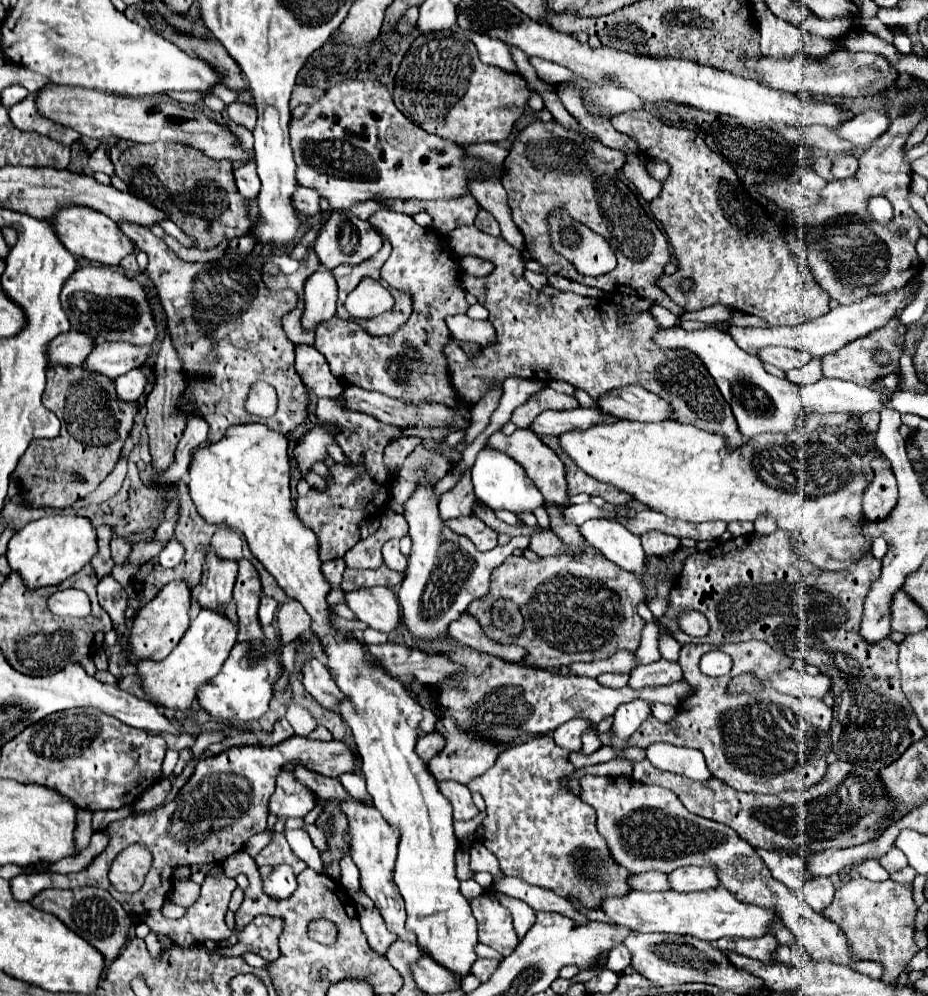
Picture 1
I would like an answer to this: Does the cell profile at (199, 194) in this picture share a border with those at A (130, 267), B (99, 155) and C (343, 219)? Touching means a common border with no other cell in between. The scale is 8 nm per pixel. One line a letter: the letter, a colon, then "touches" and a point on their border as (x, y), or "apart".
A: apart
B: touches (110, 160)
C: apart

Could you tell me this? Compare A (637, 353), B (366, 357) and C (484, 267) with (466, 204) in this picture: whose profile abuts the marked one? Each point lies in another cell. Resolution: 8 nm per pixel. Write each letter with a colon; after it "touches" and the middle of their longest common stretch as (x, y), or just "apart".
A: touches (458, 226)
B: touches (436, 231)
C: apart

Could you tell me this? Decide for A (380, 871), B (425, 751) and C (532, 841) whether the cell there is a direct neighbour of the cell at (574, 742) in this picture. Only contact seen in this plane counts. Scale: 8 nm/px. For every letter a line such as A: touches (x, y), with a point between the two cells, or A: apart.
A: apart
B: apart
C: touches (557, 744)

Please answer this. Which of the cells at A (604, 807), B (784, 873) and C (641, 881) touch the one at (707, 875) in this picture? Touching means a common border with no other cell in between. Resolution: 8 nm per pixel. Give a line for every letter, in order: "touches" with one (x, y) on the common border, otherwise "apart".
A: touches (699, 866)
B: apart
C: touches (670, 881)

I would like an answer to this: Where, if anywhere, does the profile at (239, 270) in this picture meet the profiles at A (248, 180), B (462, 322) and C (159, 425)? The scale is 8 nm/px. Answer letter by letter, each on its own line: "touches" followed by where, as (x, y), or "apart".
A: apart
B: apart
C: touches (180, 373)

